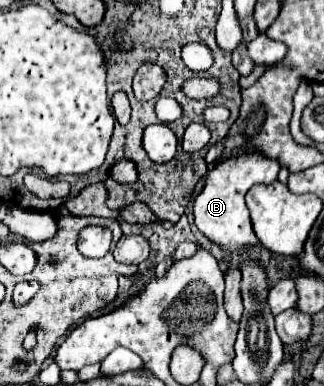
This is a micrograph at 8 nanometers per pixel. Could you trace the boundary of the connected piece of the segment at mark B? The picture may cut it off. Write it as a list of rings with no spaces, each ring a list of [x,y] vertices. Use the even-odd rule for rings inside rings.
[[[244,152],[244,154],[232,154],[214,166],[204,182],[202,192],[194,200],[194,222],[196,228],[210,238],[210,242],[218,244],[228,254],[238,254],[240,258],[246,258],[248,252],[258,244],[258,238],[252,230],[250,212],[244,202],[246,192],[256,184],[268,184],[274,182],[278,176],[280,164],[272,158],[266,158],[256,152]]]

